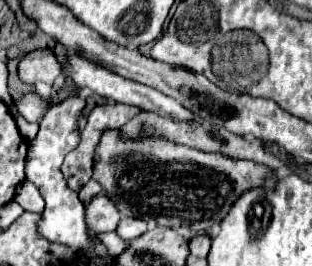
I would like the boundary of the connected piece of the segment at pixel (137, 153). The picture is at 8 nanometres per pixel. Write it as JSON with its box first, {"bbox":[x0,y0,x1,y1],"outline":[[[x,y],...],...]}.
{"bbox":[75,104,277,224],"outline":[[[101,104],[95,106],[87,118],[87,126],[83,128],[81,144],[75,152],[95,150],[101,158],[93,166],[93,178],[79,190],[79,200],[87,206],[91,198],[105,194],[115,202],[115,206],[125,216],[157,220],[157,218],[175,218],[183,224],[195,224],[201,220],[211,220],[211,224],[219,222],[227,216],[235,198],[239,198],[245,190],[257,186],[275,186],[277,176],[267,166],[259,166],[247,160],[233,160],[219,154],[205,154],[199,150],[191,150],[185,146],[163,146],[155,148],[155,140],[147,138],[147,142],[137,140],[119,140],[119,128],[131,120],[139,108],[127,104]]]}

